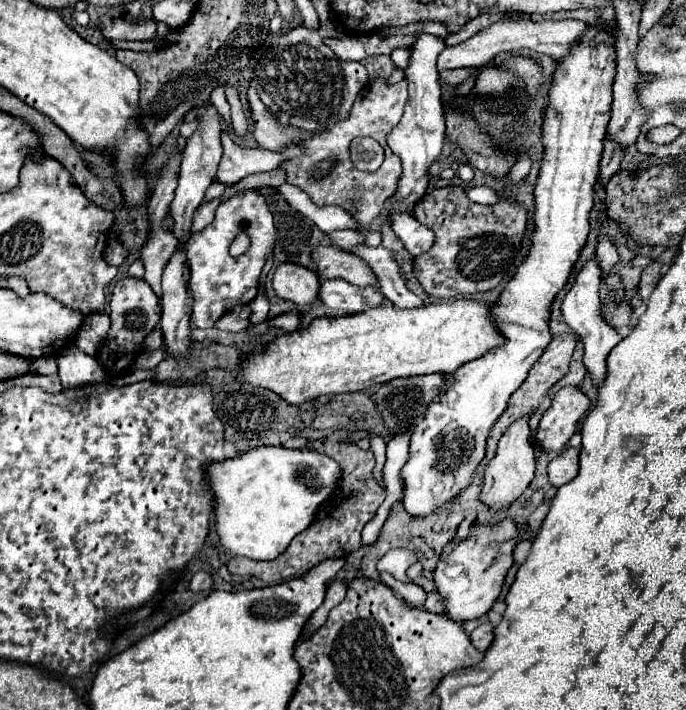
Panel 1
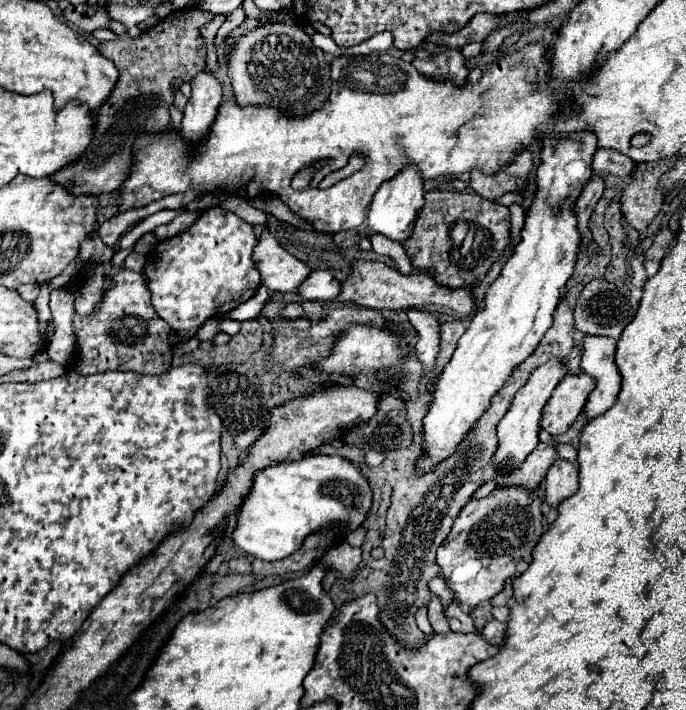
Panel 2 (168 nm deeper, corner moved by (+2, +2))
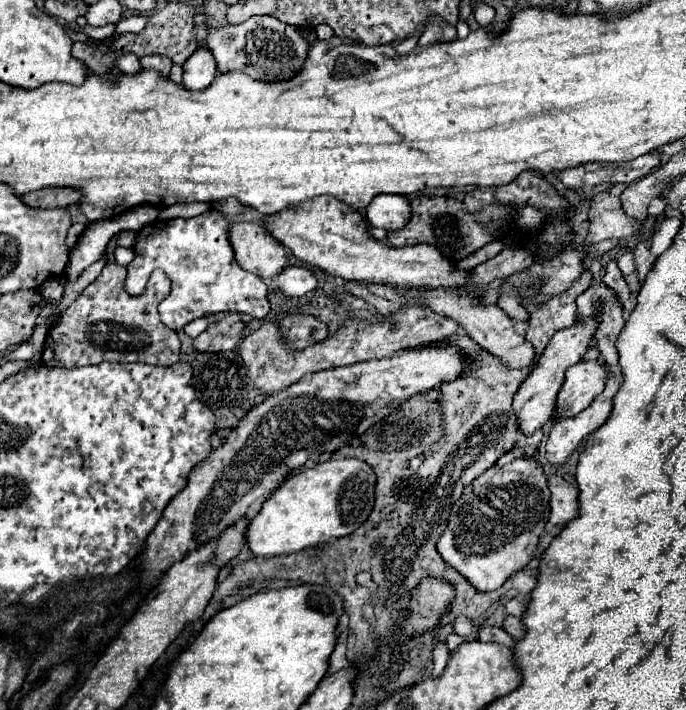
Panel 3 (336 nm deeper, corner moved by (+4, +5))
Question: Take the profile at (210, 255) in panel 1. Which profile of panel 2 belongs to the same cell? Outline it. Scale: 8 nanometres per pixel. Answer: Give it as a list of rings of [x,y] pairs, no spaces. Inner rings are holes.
[[[223,207],[207,209],[193,227],[159,241],[147,255],[143,271],[159,317],[175,331],[189,331],[251,299],[261,285],[261,275],[253,267],[255,245],[253,225]]]

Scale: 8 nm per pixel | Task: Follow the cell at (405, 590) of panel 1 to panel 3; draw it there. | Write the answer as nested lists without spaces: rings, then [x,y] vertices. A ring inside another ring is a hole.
[[[437,642],[435,644],[435,654],[433,654],[433,658],[435,658],[435,664],[433,664],[433,678],[439,678],[441,674],[443,674],[443,670],[445,670],[445,666],[447,666],[447,660],[449,660],[449,652],[447,652],[447,644],[443,644],[443,642]]]

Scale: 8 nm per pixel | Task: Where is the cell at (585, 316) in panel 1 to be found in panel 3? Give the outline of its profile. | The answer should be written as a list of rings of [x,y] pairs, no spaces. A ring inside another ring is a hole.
[[[609,376],[609,382],[605,386],[605,390],[577,416],[565,420],[565,418],[557,418],[549,430],[549,438],[545,444],[547,450],[547,462],[555,468],[563,466],[571,454],[575,452],[575,448],[597,428],[601,428],[613,408],[613,396],[617,394],[617,384],[615,384],[615,376]]]

